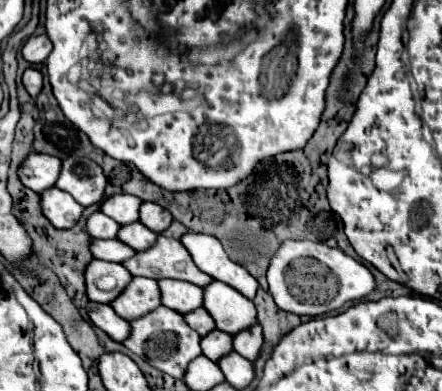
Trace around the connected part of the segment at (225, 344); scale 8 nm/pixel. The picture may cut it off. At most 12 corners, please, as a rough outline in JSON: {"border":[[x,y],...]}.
{"border":[[213,330],[201,350],[213,362],[233,352],[233,336]]}

